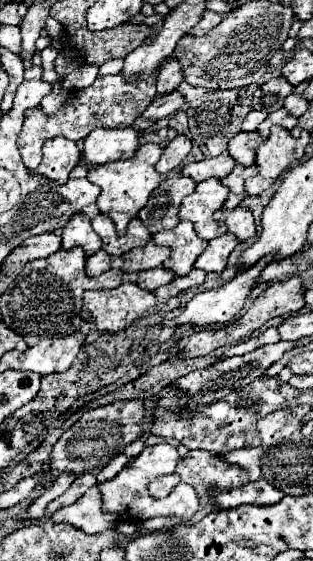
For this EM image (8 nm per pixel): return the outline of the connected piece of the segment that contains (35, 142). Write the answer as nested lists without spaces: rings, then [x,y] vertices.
[[[160,66],[157,67],[157,72],[153,76],[139,76],[139,80],[135,80],[133,84],[127,84],[121,74],[101,76],[89,88],[73,92],[69,98],[69,104],[55,116],[45,116],[41,110],[31,110],[25,116],[23,130],[19,134],[19,150],[23,156],[23,164],[29,170],[37,170],[37,166],[41,162],[41,146],[47,138],[67,136],[69,140],[77,142],[77,140],[85,138],[89,132],[93,132],[95,128],[127,128],[127,126],[131,126],[131,122],[135,118],[139,118],[141,112],[147,108],[147,104],[158,95],[156,81],[159,69]]]

